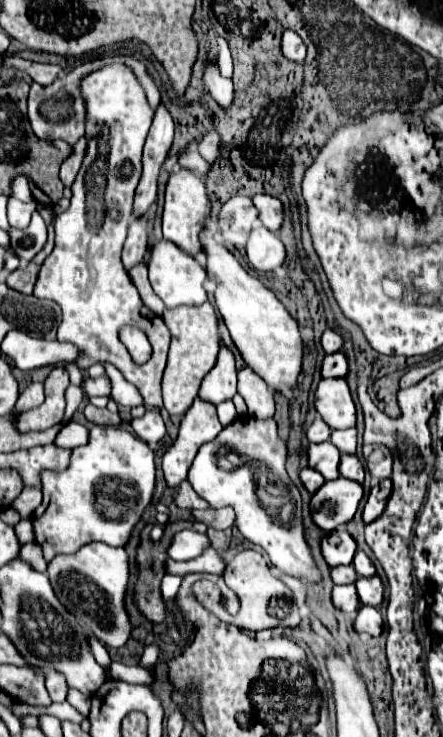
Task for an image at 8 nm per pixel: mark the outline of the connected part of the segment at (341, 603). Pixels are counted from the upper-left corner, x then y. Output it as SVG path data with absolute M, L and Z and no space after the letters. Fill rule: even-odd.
M354 585L334 587L332 601L334 601L334 607L344 611L344 613L356 613L360 609L360 599L356 595L356 587Z

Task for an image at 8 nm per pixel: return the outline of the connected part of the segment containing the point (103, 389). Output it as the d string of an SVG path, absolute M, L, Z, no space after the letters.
M102 375L100 379L86 379L84 381L84 391L86 391L88 397L110 395L110 389L112 389L112 383L110 383L108 375Z

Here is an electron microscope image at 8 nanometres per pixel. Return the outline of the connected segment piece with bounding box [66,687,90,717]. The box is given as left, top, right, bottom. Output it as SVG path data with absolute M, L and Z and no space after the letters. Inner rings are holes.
M70 687L66 701L68 701L72 707L76 707L84 717L88 717L88 711L90 711L90 697L88 697L88 695L84 695L84 693L80 693L78 689Z

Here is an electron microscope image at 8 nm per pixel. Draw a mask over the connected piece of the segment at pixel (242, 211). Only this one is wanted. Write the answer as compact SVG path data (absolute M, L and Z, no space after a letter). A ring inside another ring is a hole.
M234 195L224 203L220 211L220 229L224 239L230 245L234 245L240 253L244 253L252 227L258 227L258 225L260 225L258 211L250 197Z

